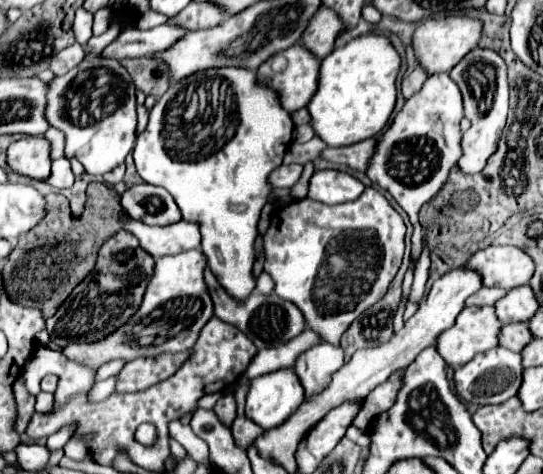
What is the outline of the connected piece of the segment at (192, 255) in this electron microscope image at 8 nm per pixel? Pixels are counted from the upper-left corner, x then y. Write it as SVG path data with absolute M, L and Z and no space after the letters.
M191 249L179 255L161 257L155 263L155 273L147 285L139 309L117 331L95 343L69 343L63 347L63 355L89 369L99 369L111 359L131 361L137 357L157 357L161 353L181 353L189 349L201 327L213 315L213 303L203 281L205 255L201 249Z

